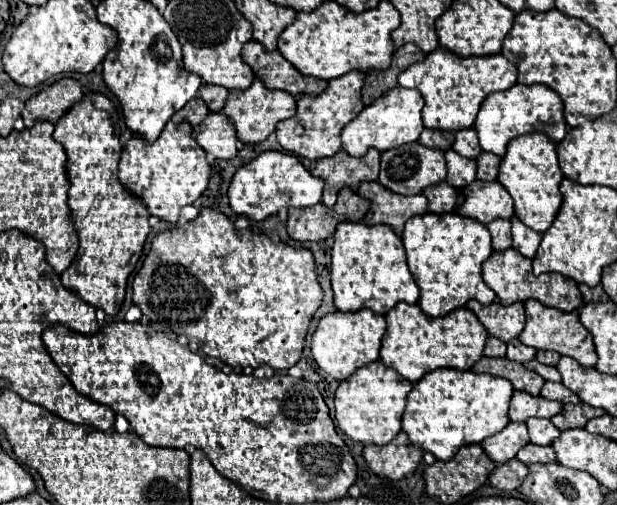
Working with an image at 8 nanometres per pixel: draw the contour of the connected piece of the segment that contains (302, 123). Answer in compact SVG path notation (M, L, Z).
M353 71L345 73L345 77L337 77L329 81L327 89L321 95L301 95L297 99L297 113L291 119L277 123L277 141L289 153L307 159L321 159L331 157L341 149L341 129L357 117L363 109L361 103L361 87L363 87L365 73Z

